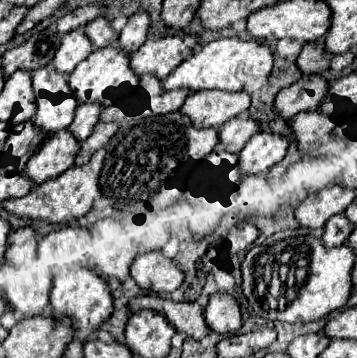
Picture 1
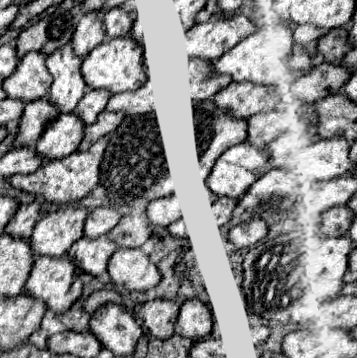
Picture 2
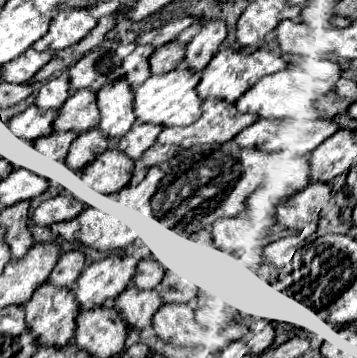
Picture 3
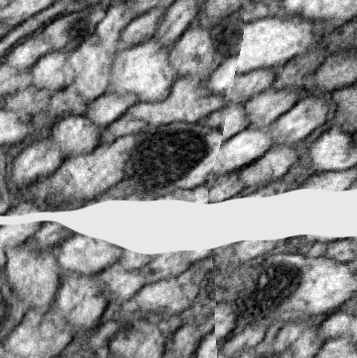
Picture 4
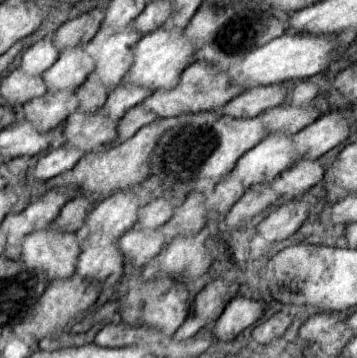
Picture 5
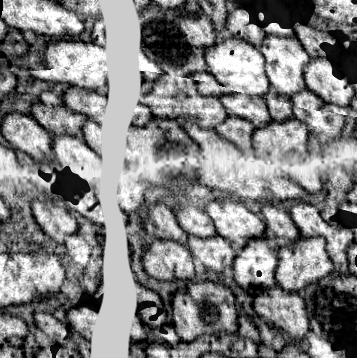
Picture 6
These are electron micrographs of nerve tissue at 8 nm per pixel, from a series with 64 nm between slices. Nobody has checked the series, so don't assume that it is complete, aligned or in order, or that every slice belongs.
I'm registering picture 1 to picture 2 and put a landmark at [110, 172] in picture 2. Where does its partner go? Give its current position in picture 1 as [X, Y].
[116, 177]

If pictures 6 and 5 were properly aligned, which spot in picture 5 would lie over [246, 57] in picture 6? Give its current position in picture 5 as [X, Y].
[157, 42]

